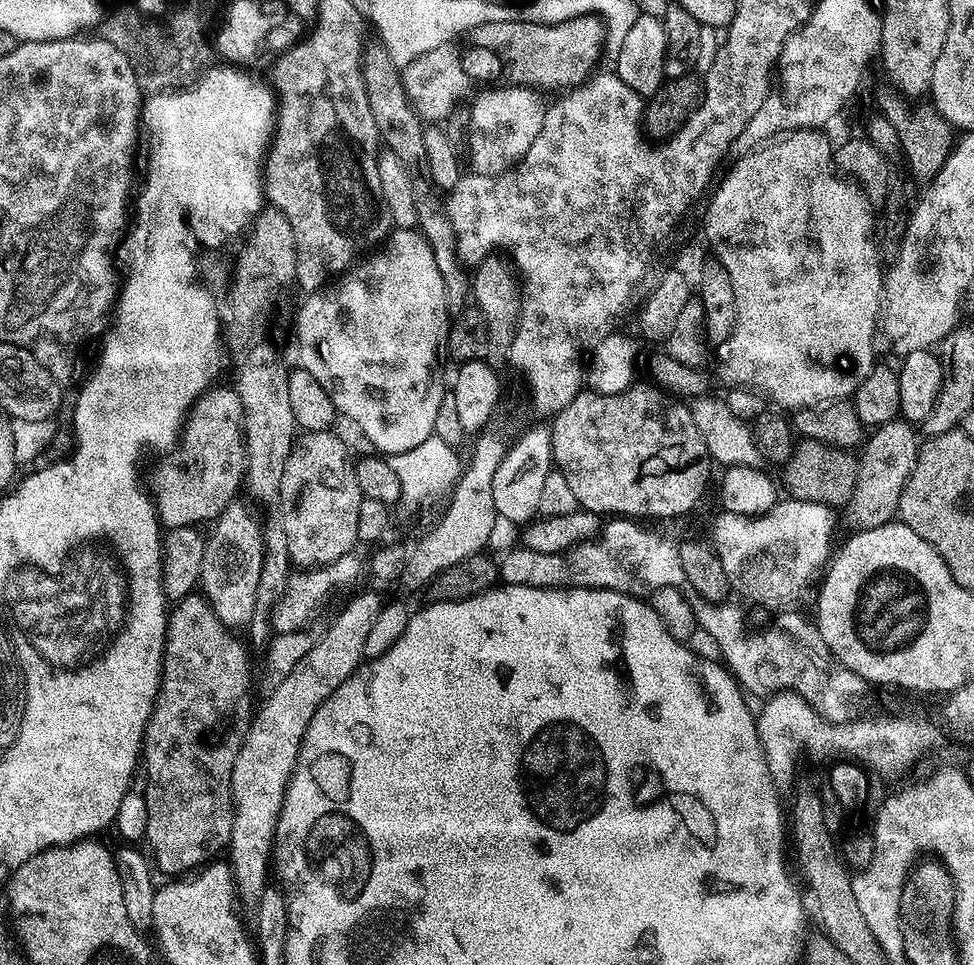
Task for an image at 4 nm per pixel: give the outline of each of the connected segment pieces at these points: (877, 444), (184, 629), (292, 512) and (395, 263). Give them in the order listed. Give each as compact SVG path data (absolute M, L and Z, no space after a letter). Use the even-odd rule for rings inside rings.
M897 418L880 425L863 441L858 452L858 482L854 486L850 511L861 529L877 528L883 524L893 523L900 510L902 490L908 476L916 465L918 439L911 423ZM868 440L868 441L867 441ZM864 448L864 449L863 449ZM861 451L861 452L860 452Z
M203 595L184 596L171 605L168 614L168 634L164 639L164 669L160 675L160 692L156 696L156 705L153 706L148 719L142 745L142 772L148 775L144 780L144 785L142 785L144 801L146 802L146 818L148 819L146 822L146 844L152 847L150 856L155 867L157 869L160 867L168 875L165 877L168 878L176 878L181 874L191 873L193 870L207 865L213 858L219 857L216 855L219 852L223 853L232 840L232 831L236 821L236 811L232 805L232 771L234 770L234 762L238 758L238 750L242 746L244 735L248 732L249 723L254 715L252 664L248 661L247 646L236 636L239 635L220 621L218 614L214 612Z
M332 430L304 432L292 445L280 483L278 515L286 530L286 546L300 570L322 568L357 547L358 506L362 499L352 477L350 452Z
M412 226L398 229L385 242L384 248L378 249L369 260L362 260L355 266L349 267L343 275L333 279L319 292L310 292L303 297L304 305L301 306L300 313L296 316L296 344L300 347L298 364L320 383L322 390L326 390L326 394L330 394L330 402L334 402L337 413L354 418L358 422L358 426L366 434L366 438L370 438L377 453L388 456L398 455L400 452L412 450L434 435L434 418L438 415L438 406L442 406L442 398L446 391L444 372L440 369L440 352L442 356L440 323L443 322L444 316L446 317L444 287L441 275L438 274L438 266L434 263L433 251L430 250L426 238Z

